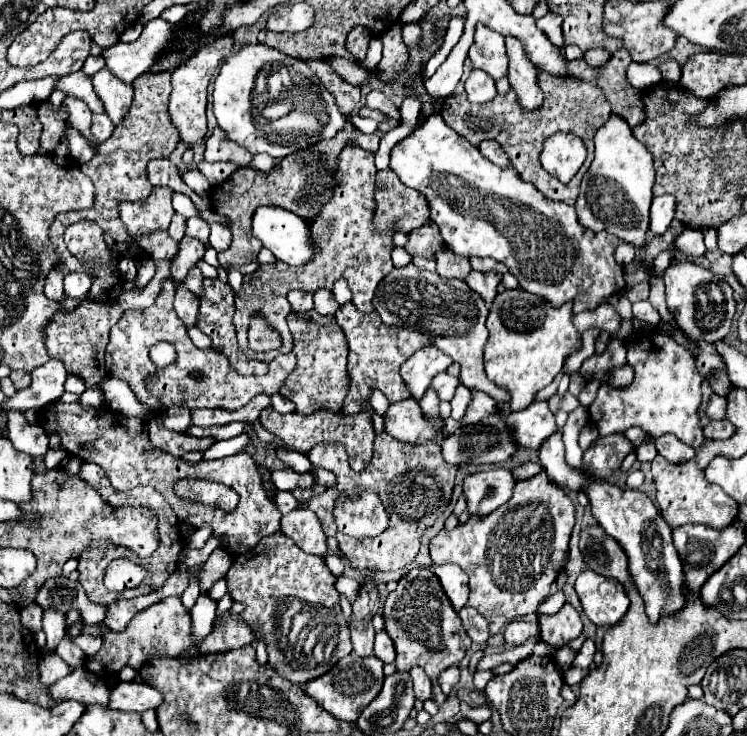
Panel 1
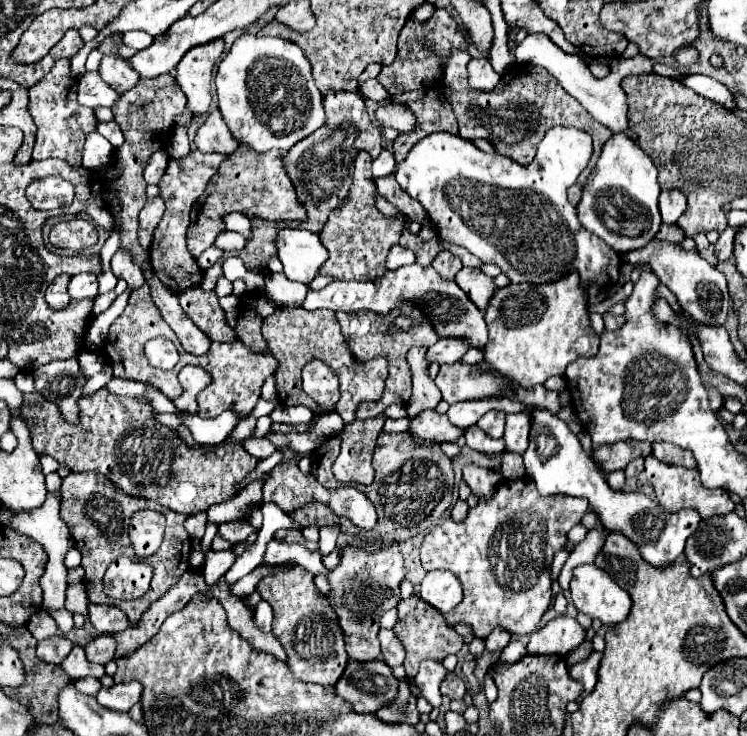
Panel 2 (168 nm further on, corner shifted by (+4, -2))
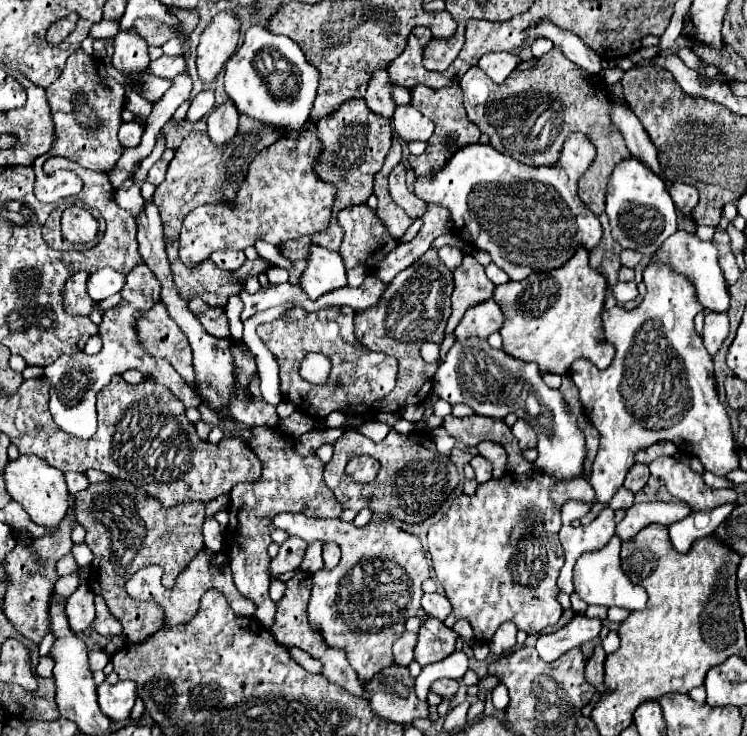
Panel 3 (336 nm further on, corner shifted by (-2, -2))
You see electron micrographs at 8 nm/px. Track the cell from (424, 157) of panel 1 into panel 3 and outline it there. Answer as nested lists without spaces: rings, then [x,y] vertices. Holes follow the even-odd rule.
[[[582,133],[568,135],[556,167],[528,167],[508,155],[498,153],[492,145],[466,145],[464,149],[460,149],[460,153],[456,153],[456,157],[452,157],[452,161],[448,161],[448,165],[440,173],[416,179],[414,193],[422,201],[444,203],[452,213],[456,233],[476,249],[488,251],[492,261],[502,271],[506,271],[512,281],[520,281],[530,273],[558,269],[576,253],[580,245],[594,249],[602,239],[602,225],[586,207],[586,203],[580,201],[576,185],[580,175],[590,167],[594,155],[594,145],[588,143]]]

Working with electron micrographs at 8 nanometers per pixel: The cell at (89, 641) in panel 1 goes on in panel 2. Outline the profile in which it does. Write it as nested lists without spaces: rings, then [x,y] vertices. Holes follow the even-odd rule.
[[[98,635],[84,649],[86,649],[88,661],[106,665],[110,661],[110,657],[114,655],[114,639],[110,635]]]

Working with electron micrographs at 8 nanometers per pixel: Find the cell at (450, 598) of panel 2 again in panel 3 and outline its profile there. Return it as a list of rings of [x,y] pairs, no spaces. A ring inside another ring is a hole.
[[[426,593],[426,595],[422,597],[422,607],[424,607],[424,611],[426,611],[428,615],[444,621],[444,619],[450,615],[450,607],[452,607],[452,605],[450,605],[448,597],[444,597],[444,595],[440,595],[440,593]]]

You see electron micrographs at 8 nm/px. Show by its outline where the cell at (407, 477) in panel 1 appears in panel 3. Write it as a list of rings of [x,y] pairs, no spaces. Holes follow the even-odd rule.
[[[346,431],[334,443],[334,457],[324,469],[326,485],[336,493],[336,499],[346,509],[360,511],[372,505],[376,515],[384,513],[406,523],[422,523],[442,507],[442,503],[458,485],[458,471],[454,463],[450,461],[450,457],[436,453],[436,445],[432,445],[430,439],[432,437],[428,433],[402,435],[390,431],[384,441],[374,443],[358,431]],[[356,455],[370,455],[380,463],[380,473],[374,481],[358,483],[346,475],[344,467]]]

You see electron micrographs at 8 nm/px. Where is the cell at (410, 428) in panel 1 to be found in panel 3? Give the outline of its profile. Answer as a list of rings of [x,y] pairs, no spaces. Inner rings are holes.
[[[448,415],[442,425],[456,441],[462,441],[468,447],[476,447],[482,441],[494,441],[502,445],[510,457],[510,469],[512,473],[528,473],[532,469],[532,463],[528,463],[522,457],[522,451],[518,447],[516,437],[512,435],[512,429],[498,419],[482,417],[482,415],[470,415],[470,417],[454,417]]]

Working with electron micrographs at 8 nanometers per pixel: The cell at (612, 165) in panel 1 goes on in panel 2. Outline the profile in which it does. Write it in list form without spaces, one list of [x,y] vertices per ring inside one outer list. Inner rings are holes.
[[[614,133],[604,143],[602,153],[600,153],[598,163],[596,163],[596,169],[588,175],[588,179],[582,187],[582,197],[580,197],[580,203],[576,207],[578,221],[586,231],[604,239],[618,253],[642,249],[654,239],[654,235],[658,233],[658,229],[662,225],[660,213],[658,213],[658,195],[660,195],[660,187],[656,181],[656,165],[652,163],[652,159],[626,133]]]

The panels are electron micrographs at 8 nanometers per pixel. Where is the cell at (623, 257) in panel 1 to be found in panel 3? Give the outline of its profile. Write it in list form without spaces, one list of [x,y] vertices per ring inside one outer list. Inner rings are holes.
[[[676,231],[672,237],[668,237],[668,241],[664,241],[664,245],[658,249],[656,257],[652,257],[652,261],[656,261],[656,259],[664,261],[676,273],[682,273],[692,281],[692,285],[696,287],[696,293],[698,293],[698,301],[704,305],[704,309],[718,311],[718,313],[728,311],[730,293],[728,293],[726,281],[722,277],[722,271],[718,267],[718,249],[714,247],[712,241],[700,241],[694,233]]]

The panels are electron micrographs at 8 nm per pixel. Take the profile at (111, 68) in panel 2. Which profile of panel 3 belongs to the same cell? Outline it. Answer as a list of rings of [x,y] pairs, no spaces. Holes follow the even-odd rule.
[[[124,29],[114,37],[112,63],[122,73],[136,73],[148,67],[148,43],[134,29]]]

